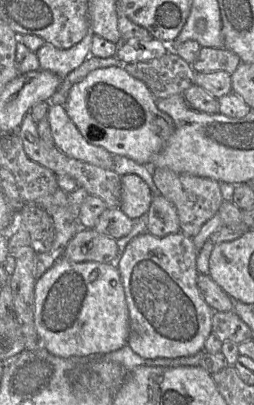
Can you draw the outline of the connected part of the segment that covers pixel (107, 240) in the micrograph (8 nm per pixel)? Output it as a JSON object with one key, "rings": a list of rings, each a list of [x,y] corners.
{"rings":[[[94,229],[79,230],[68,243],[63,258],[75,262],[98,262],[118,265],[117,240]]]}

